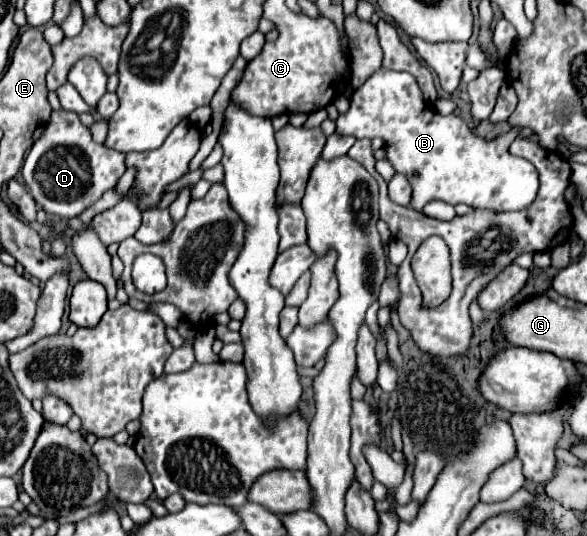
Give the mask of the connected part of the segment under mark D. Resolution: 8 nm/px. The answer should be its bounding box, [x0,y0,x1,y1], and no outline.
[21,110,127,218]

